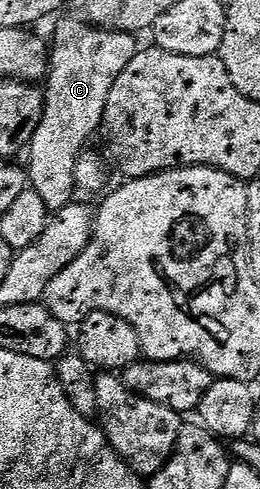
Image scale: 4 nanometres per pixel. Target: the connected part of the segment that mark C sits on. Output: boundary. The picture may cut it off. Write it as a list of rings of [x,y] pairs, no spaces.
[[[82,18],[63,20],[55,28],[55,37],[49,40],[49,71],[45,77],[43,98],[43,117],[26,149],[28,164],[25,171],[30,191],[41,194],[48,213],[54,214],[69,206],[76,199],[75,171],[81,154],[88,151],[91,135],[98,133],[103,126],[105,102],[109,102],[109,90],[113,82],[121,78],[121,70],[133,62],[136,52],[140,51],[136,37],[129,32],[110,32],[107,28],[97,28]]]

